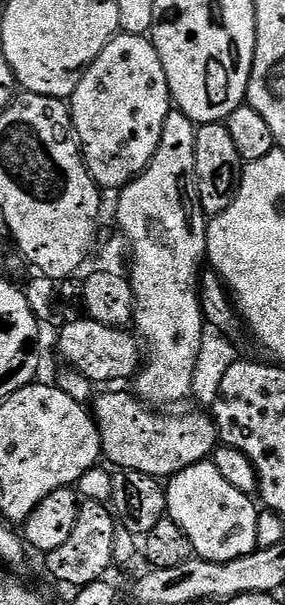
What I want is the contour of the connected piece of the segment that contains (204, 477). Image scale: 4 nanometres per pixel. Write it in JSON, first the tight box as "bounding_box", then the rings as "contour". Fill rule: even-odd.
{"bounding_box":[165,460,259,562],"contour":[[[212,460],[196,462],[183,468],[165,486],[165,509],[167,516],[187,532],[187,540],[191,540],[193,553],[196,557],[206,558],[208,562],[226,562],[235,560],[253,553],[257,549],[257,515],[259,506],[253,503],[254,499],[244,494],[234,485],[229,484],[216,468]]]}

